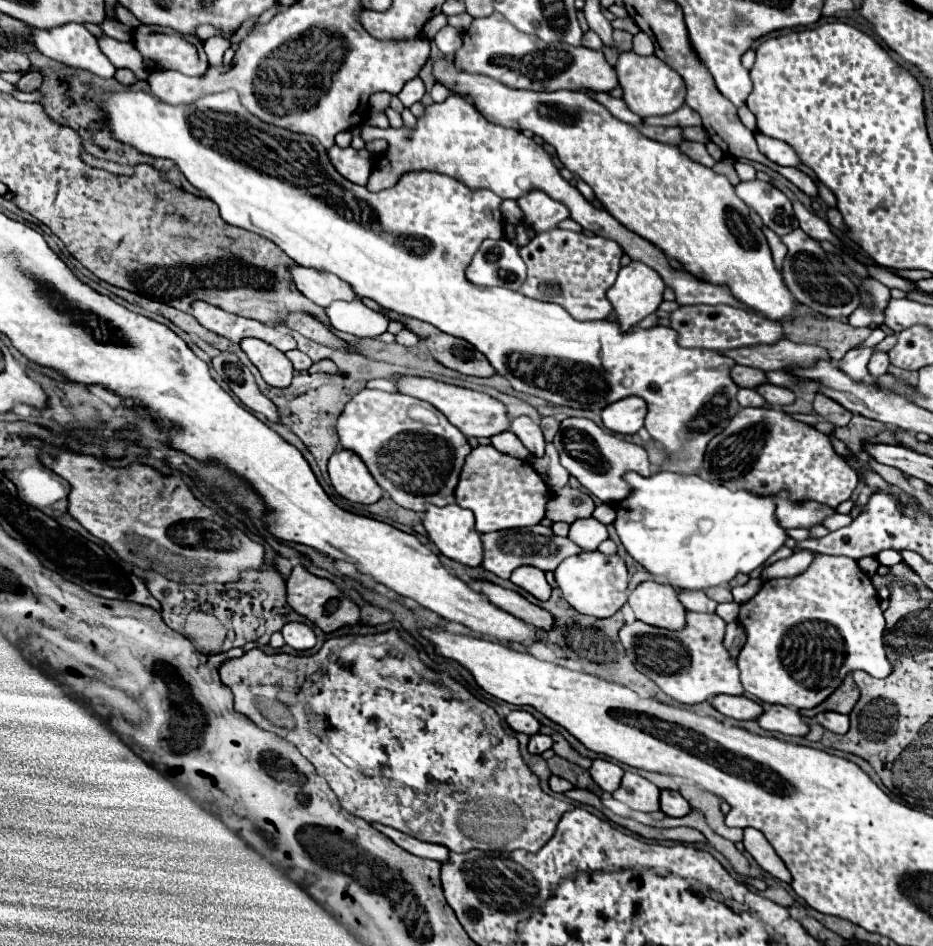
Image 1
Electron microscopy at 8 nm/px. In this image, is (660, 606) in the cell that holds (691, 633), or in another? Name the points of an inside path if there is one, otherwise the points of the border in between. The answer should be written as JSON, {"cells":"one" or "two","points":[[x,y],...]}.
{"cells":"two","points":[[637,621],[644,622],[644,624],[650,626],[655,626],[659,629],[680,631],[686,625],[687,611]]}

